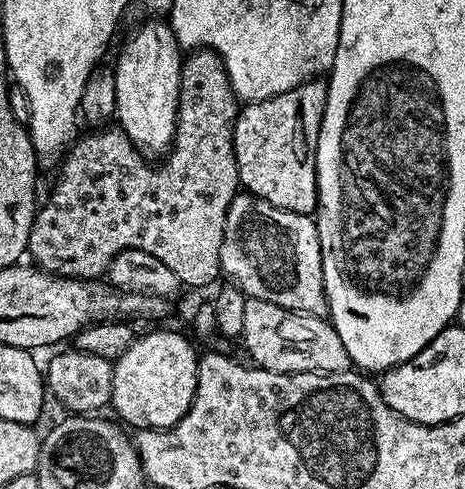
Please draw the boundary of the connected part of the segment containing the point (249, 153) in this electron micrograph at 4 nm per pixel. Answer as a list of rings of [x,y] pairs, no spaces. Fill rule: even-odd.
[[[309,81],[298,84],[286,93],[278,93],[275,102],[280,103],[280,107],[249,103],[243,108],[245,111],[241,115],[235,116],[236,128],[232,138],[234,153],[240,174],[240,185],[247,194],[255,195],[257,199],[265,199],[278,209],[293,211],[299,215],[312,215],[315,212],[318,206],[316,201],[316,142],[324,120],[327,97],[327,82]]]

